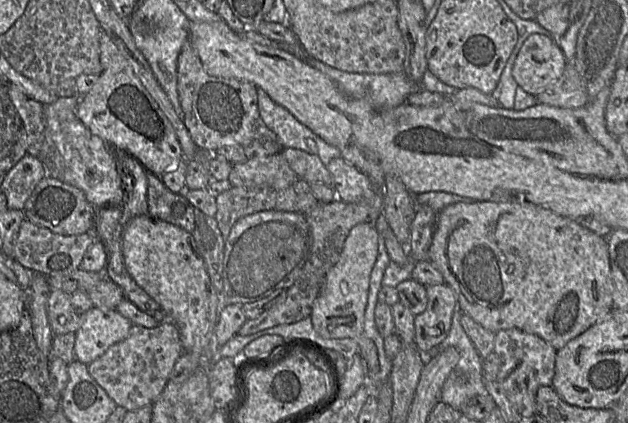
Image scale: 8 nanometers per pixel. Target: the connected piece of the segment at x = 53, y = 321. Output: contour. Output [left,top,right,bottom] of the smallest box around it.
[47,290,80,335]

